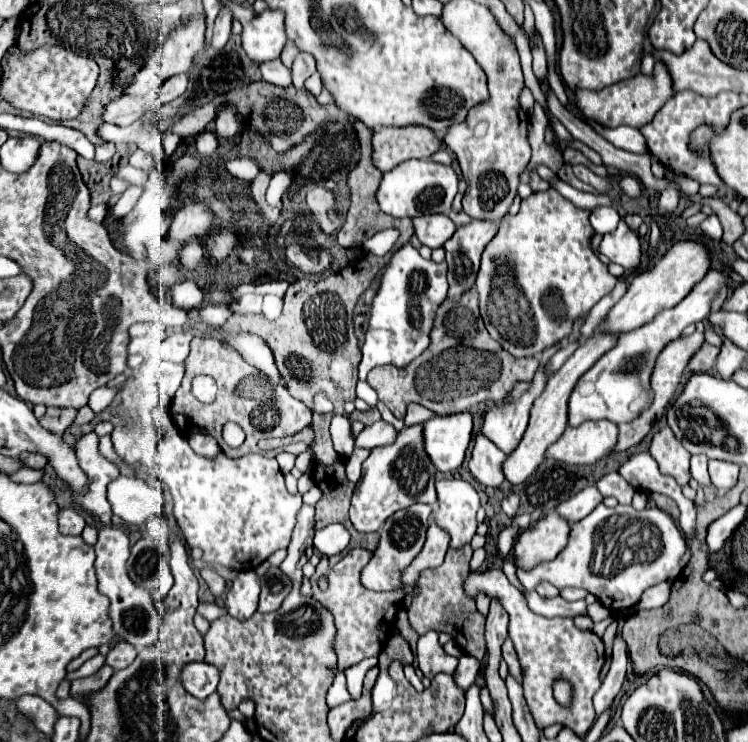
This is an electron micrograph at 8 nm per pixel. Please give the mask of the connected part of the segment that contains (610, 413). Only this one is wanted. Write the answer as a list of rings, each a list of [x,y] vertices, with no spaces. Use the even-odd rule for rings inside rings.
[[[710,270],[704,276],[704,282],[696,284],[692,294],[684,298],[672,310],[660,312],[648,326],[640,326],[628,334],[618,338],[618,344],[612,352],[606,352],[576,384],[570,402],[568,402],[568,424],[580,426],[586,420],[608,420],[614,424],[628,424],[636,420],[648,406],[652,404],[652,388],[650,378],[656,366],[660,352],[668,346],[668,342],[678,340],[686,326],[704,320],[710,310],[712,302],[718,296],[720,288],[730,288],[732,276],[728,270]]]

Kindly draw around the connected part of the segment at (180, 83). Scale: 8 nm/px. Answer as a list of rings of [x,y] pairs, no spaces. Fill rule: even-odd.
[[[176,74],[176,76],[168,78],[160,86],[160,102],[172,102],[174,98],[182,96],[186,86],[188,86],[188,74]]]

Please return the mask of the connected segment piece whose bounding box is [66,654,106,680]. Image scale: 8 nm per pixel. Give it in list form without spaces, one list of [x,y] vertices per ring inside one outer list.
[[[98,654],[98,656],[94,656],[94,658],[90,658],[88,662],[84,662],[78,670],[74,670],[74,672],[70,672],[68,676],[66,676],[66,680],[76,680],[76,678],[84,678],[84,676],[92,676],[102,664],[104,664],[104,656],[102,654]]]

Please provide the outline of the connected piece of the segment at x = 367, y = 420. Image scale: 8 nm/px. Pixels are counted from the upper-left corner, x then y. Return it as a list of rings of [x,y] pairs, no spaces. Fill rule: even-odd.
[[[369,408],[368,410],[362,412],[359,410],[355,410],[350,414],[350,420],[360,421],[366,425],[371,425],[378,420],[381,420],[381,415],[376,408]]]

